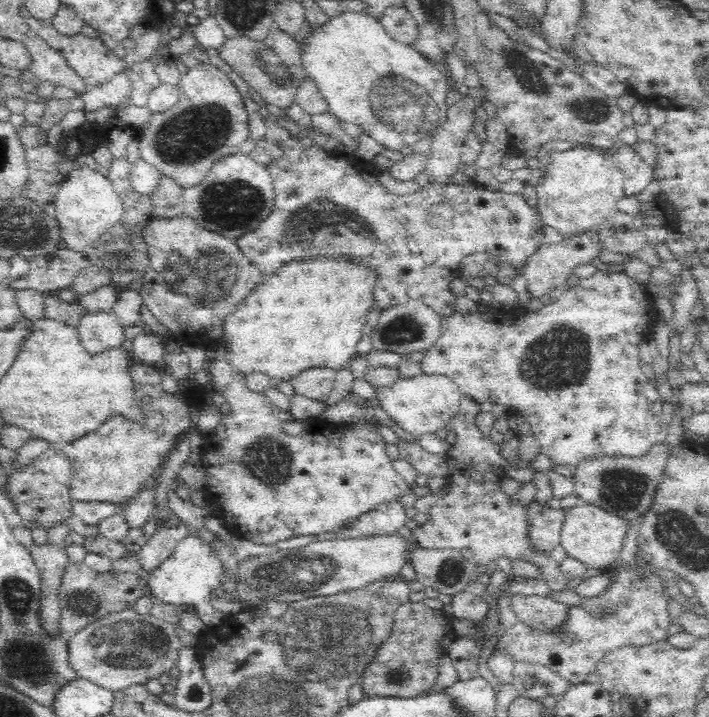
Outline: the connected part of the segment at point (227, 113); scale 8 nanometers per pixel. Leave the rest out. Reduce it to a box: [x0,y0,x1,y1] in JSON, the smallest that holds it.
[134,61,250,187]

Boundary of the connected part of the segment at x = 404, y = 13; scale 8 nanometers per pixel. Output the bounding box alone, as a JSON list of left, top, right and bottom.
[378,6,418,45]

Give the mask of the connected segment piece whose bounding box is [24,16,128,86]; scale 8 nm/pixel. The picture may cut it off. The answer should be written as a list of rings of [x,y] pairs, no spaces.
[[[25,16],[24,21],[39,34],[48,44],[57,50],[69,63],[72,68],[92,86],[98,86],[110,82],[114,76],[126,72],[128,66],[124,58],[120,58],[113,48],[110,48],[102,38],[90,38],[86,34],[62,34],[59,33],[51,23],[51,19],[41,19],[34,16]]]

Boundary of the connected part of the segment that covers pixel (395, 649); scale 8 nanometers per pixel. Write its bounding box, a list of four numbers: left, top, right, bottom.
[361,602,455,698]

